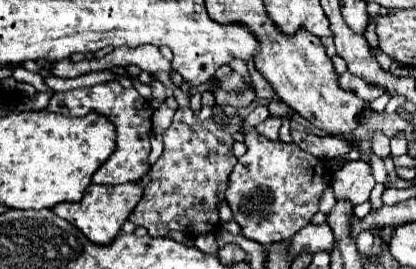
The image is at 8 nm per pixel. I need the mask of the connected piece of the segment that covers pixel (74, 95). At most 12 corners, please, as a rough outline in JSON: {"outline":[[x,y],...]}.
{"outline":[[119,80],[55,92],[47,110],[99,112],[117,150],[95,184],[141,180],[149,164],[151,104]]}

